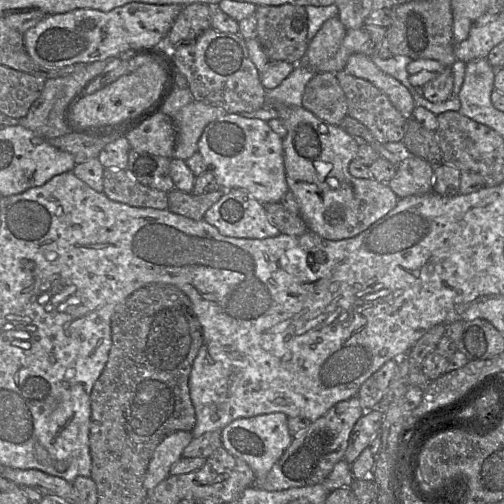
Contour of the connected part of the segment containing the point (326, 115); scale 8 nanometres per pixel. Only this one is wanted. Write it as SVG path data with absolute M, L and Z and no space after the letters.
M318 72L307 83L302 107L318 118L337 125L347 116L347 99L335 73Z

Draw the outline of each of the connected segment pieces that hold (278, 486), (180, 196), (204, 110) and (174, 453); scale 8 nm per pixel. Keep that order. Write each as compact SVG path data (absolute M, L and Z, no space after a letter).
M357 395L336 403L327 413L313 421L304 432L294 436L265 478L255 478L253 486L266 491L278 491L322 483L334 465L344 458L350 433L366 411Z
M174 188L168 192L168 209L192 220L202 220L206 211L215 204L225 193L226 189L193 194L185 193Z
M195 100L184 106L174 116L178 138L173 157L186 161L198 152L198 142L206 126L226 114L222 108Z
M176 431L166 436L155 449L144 479L150 491L170 475L171 466L182 458L183 450L193 439L188 431Z

